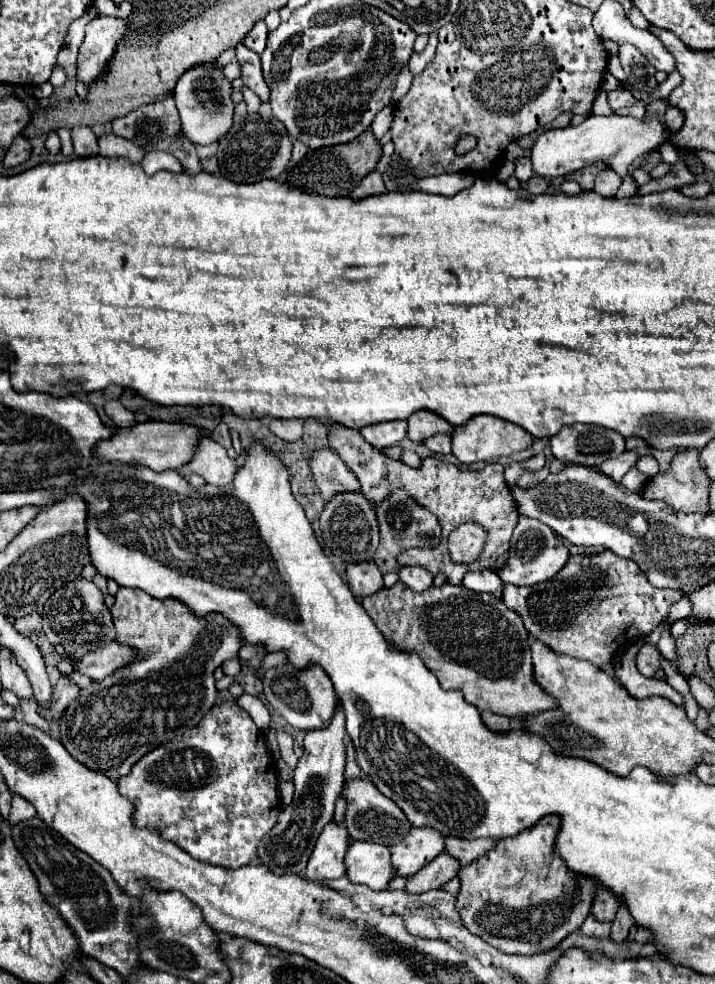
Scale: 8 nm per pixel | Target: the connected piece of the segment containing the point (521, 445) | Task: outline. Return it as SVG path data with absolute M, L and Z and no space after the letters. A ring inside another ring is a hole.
M476 415L468 423L454 427L452 431L452 455L462 463L510 457L512 453L522 451L530 445L532 445L532 435L528 435L522 427L502 421L498 417L492 417L492 415Z

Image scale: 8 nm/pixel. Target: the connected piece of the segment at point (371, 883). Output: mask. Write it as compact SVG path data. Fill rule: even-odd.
M354 841L346 853L348 879L352 883L368 885L374 891L388 889L388 883L396 877L390 867L390 849L378 843Z

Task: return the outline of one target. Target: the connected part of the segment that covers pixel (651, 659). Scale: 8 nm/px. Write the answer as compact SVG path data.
M644 643L644 645L640 647L640 651L638 651L636 667L638 667L638 671L640 671L642 675L646 675L646 677L654 677L656 671L662 669L660 661L662 661L662 653L660 653L660 649L658 649L656 645Z

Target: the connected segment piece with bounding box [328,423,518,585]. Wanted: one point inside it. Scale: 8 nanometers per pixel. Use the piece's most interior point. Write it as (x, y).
(454, 496)

